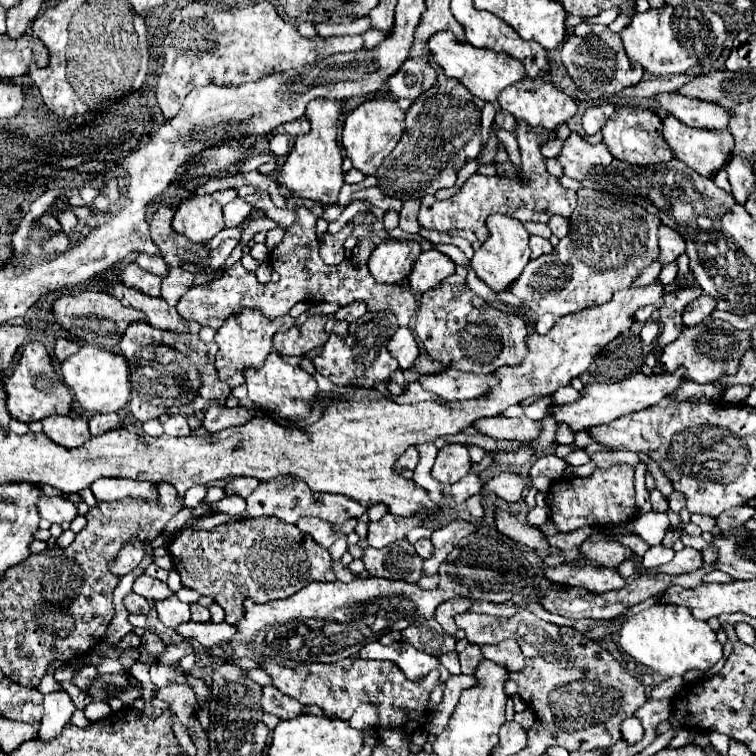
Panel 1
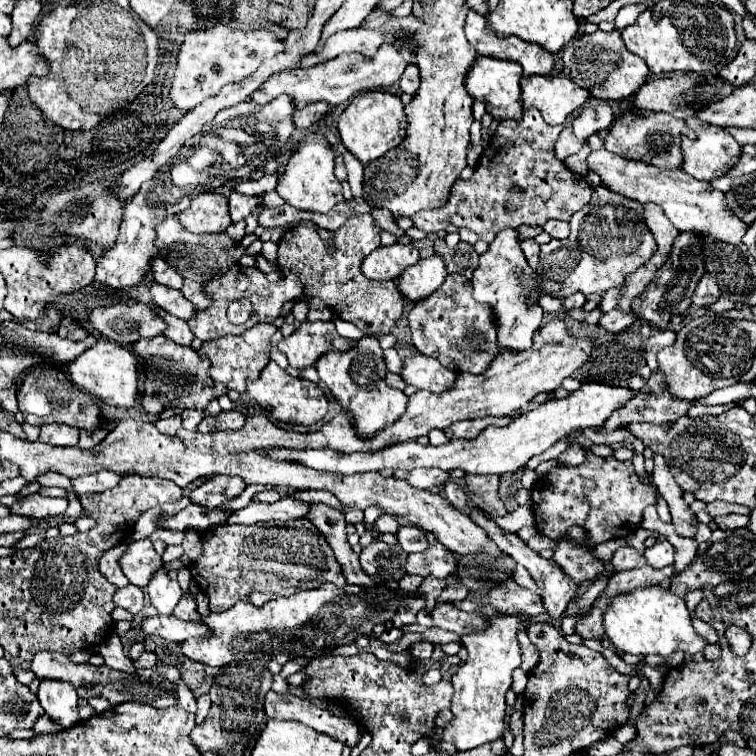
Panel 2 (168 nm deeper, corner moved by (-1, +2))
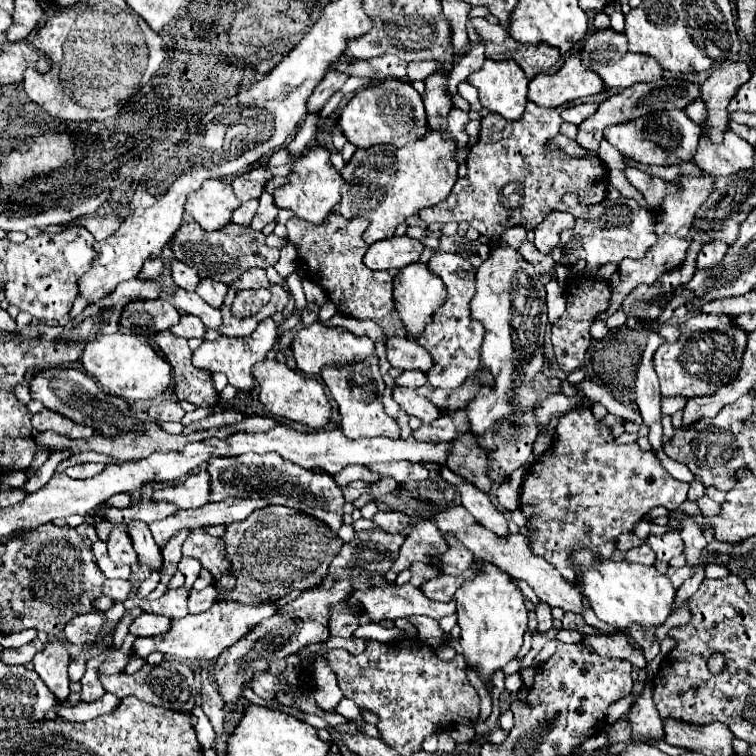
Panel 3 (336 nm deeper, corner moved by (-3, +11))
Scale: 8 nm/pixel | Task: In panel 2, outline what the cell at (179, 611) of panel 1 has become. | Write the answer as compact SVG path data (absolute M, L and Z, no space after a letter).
M164 566L152 574L152 578L146 586L146 592L150 594L152 606L158 610L158 614L166 614L166 616L174 612L174 608L182 596L182 588L180 588L178 580L170 580Z

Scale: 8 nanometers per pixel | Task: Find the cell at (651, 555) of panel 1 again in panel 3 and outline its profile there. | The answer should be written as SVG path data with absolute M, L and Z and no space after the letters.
M666 531L664 535L650 535L650 537L646 539L646 543L648 543L650 549L656 553L656 559L658 559L658 561L666 561L666 563L668 563L672 557L684 553L682 539L680 539L680 535L674 533L674 531Z

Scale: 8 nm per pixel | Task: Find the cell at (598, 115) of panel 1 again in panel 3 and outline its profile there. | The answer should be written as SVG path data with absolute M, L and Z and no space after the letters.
M582 103L582 105L574 105L574 107L564 109L560 115L562 115L564 121L574 123L574 125L580 125L586 117L590 117L590 113L594 109L598 109L598 103Z

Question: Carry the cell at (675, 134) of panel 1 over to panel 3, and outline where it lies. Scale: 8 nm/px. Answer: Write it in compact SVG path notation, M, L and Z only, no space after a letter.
M728 129L724 133L724 141L718 145L706 141L706 137L700 137L694 163L704 173L718 177L750 169L750 165L754 165L752 157L754 157L754 147Z

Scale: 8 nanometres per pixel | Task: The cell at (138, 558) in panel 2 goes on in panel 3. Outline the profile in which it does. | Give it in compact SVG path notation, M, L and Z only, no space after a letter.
M120 529L110 531L108 539L108 555L114 563L124 563L124 565L136 565L138 555L134 553L134 545L130 545L130 535Z

